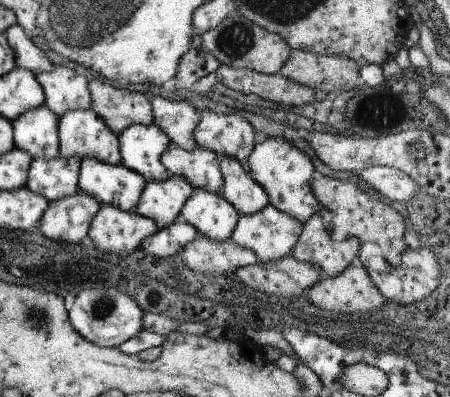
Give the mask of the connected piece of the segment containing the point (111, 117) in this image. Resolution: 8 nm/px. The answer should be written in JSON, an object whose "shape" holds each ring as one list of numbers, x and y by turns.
{"shape":[[93,79,88,82,88,88,92,99,92,109,107,123,107,127,119,135,125,127,135,124,148,125,154,123,153,110,149,97,138,91,131,92,131,87,116,88,109,83,104,83,100,79]]}

